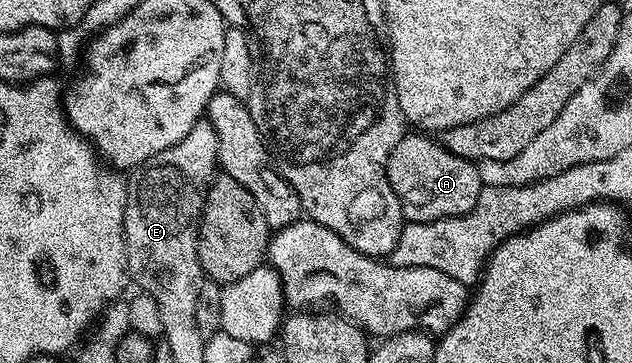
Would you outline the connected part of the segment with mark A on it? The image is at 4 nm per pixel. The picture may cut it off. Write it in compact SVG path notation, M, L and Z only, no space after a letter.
M410 132L399 140L386 161L386 175L406 222L431 222L466 214L476 208L483 184L475 163L452 156L441 141L422 132Z

